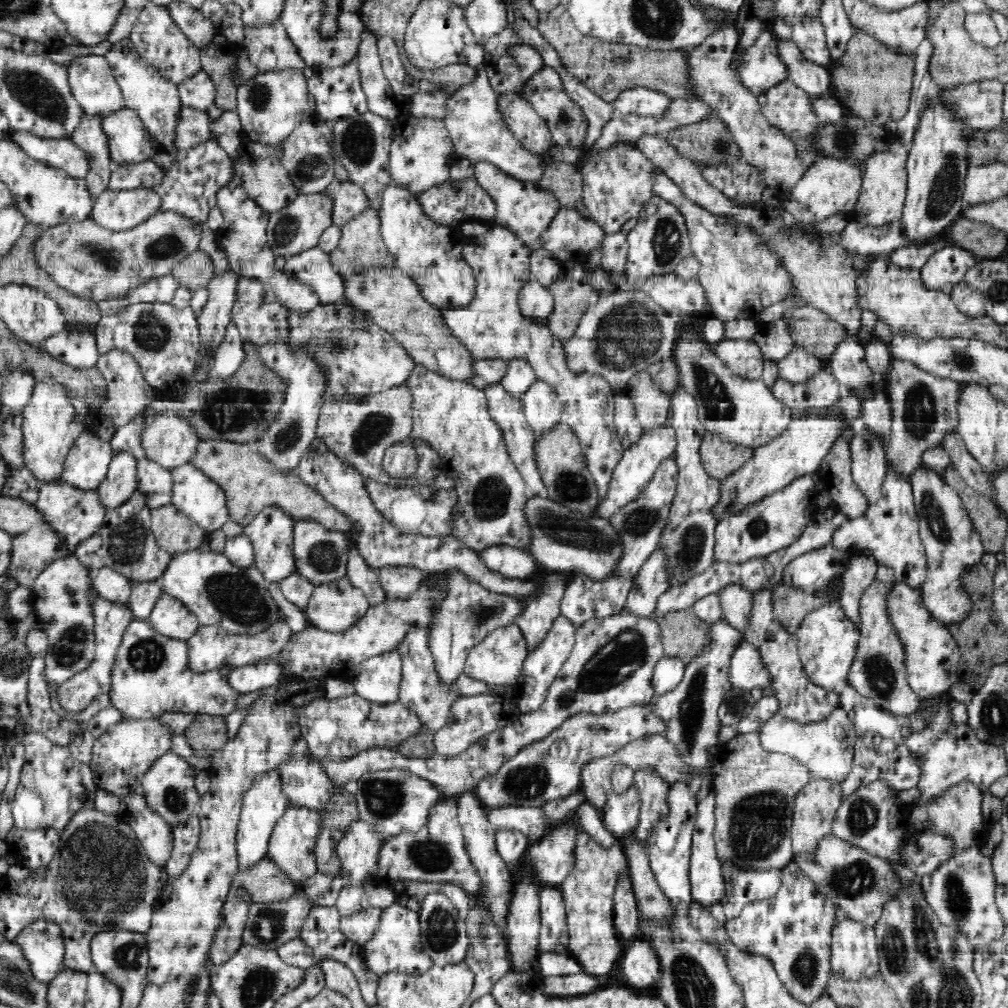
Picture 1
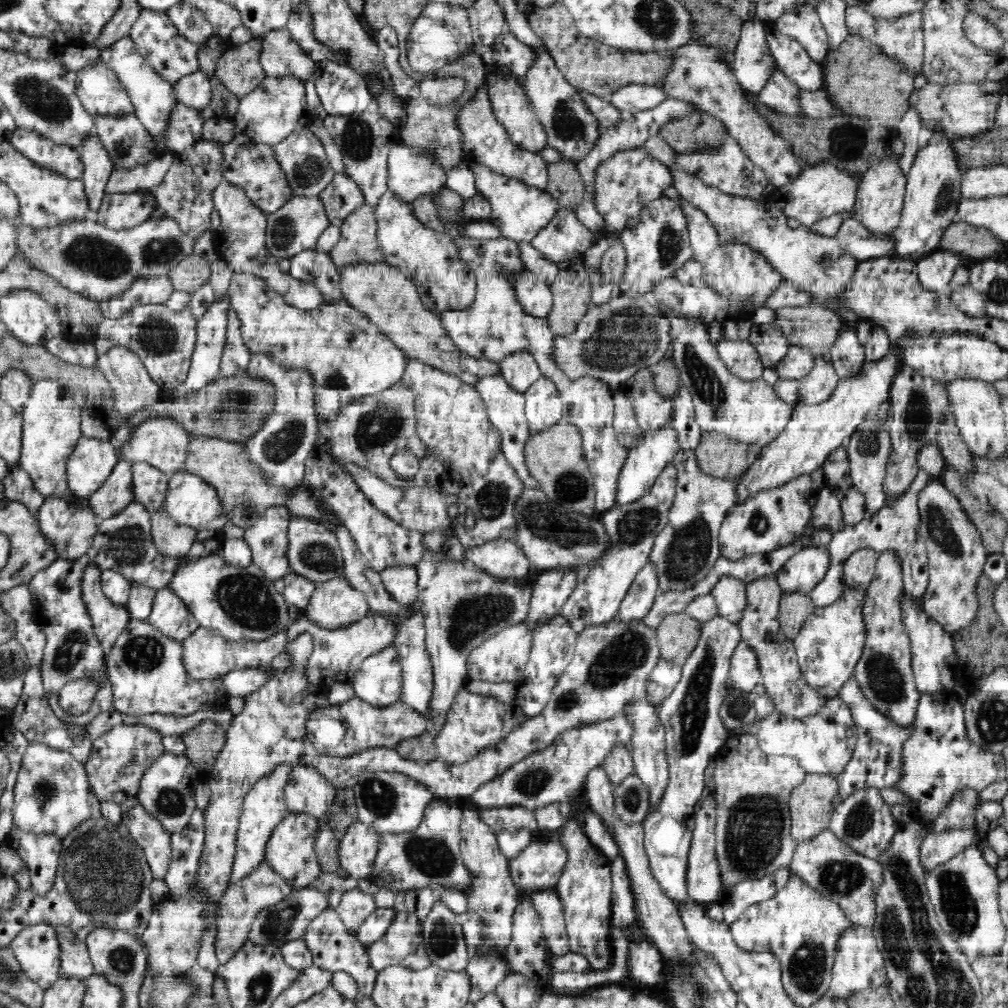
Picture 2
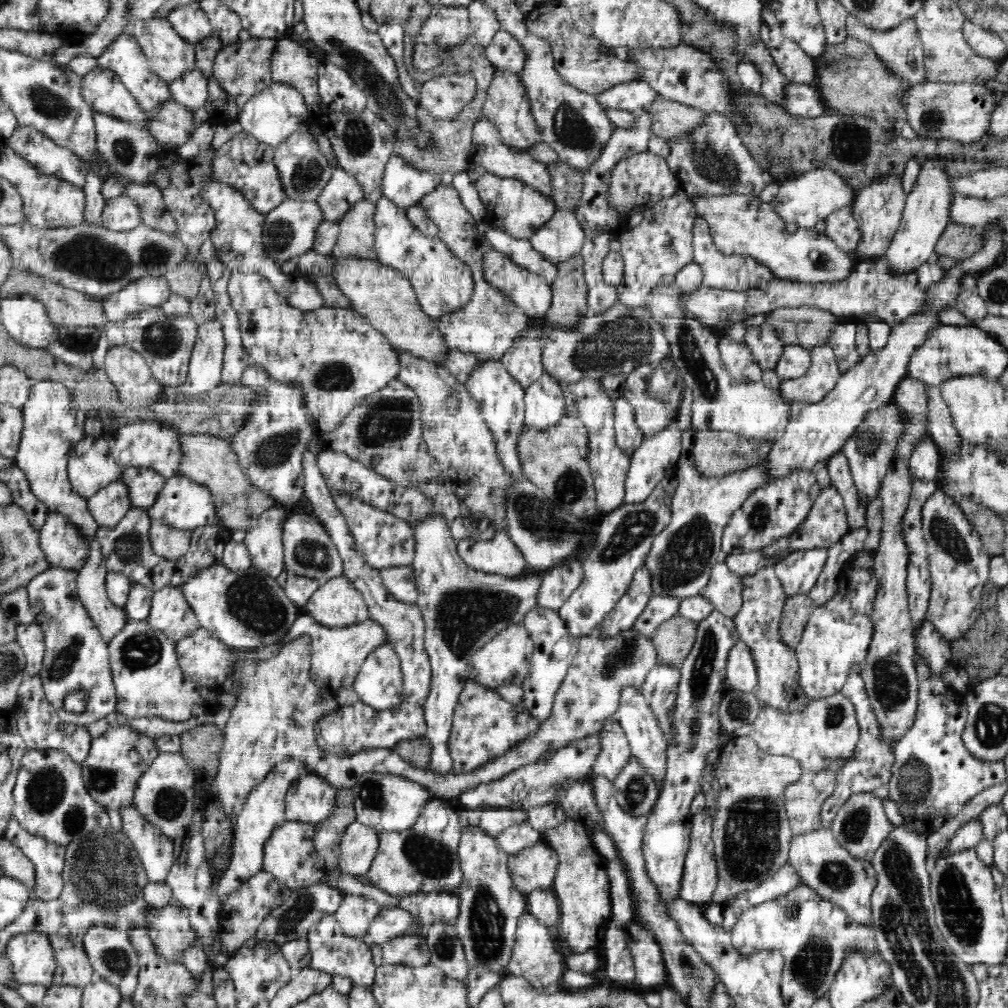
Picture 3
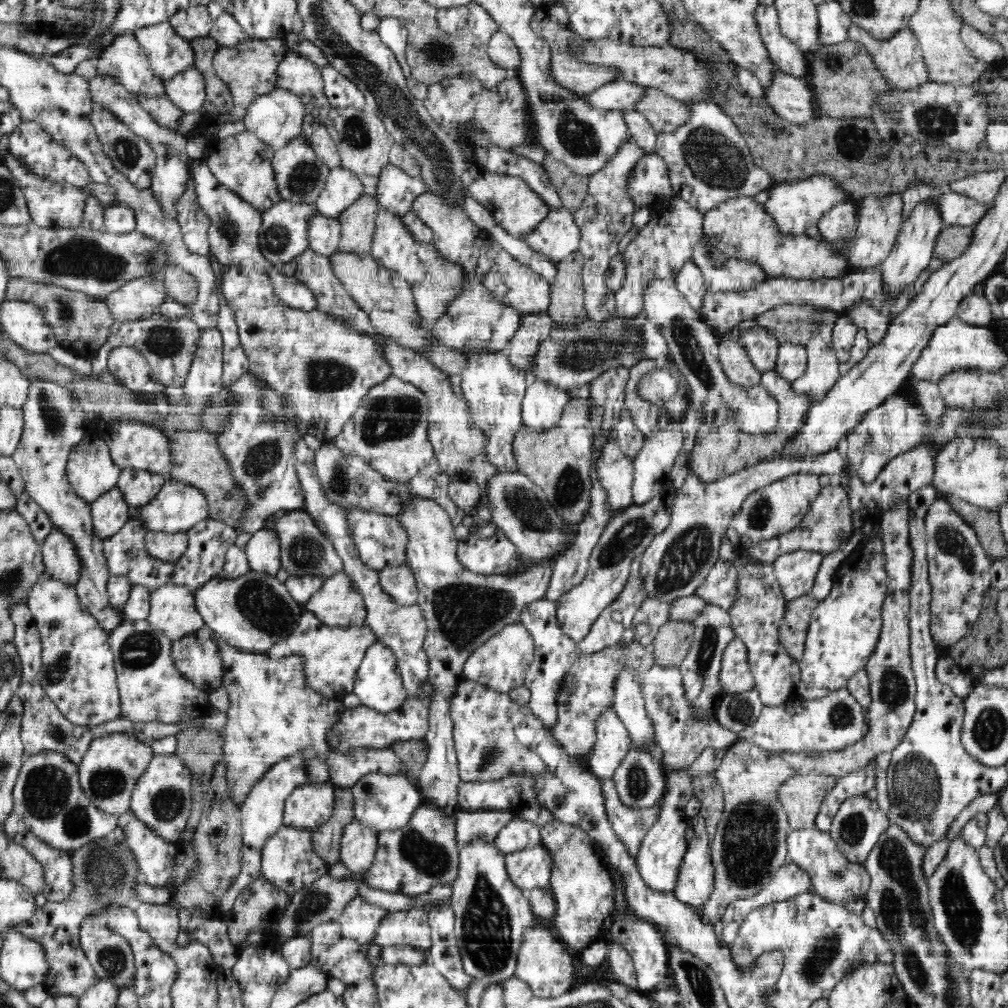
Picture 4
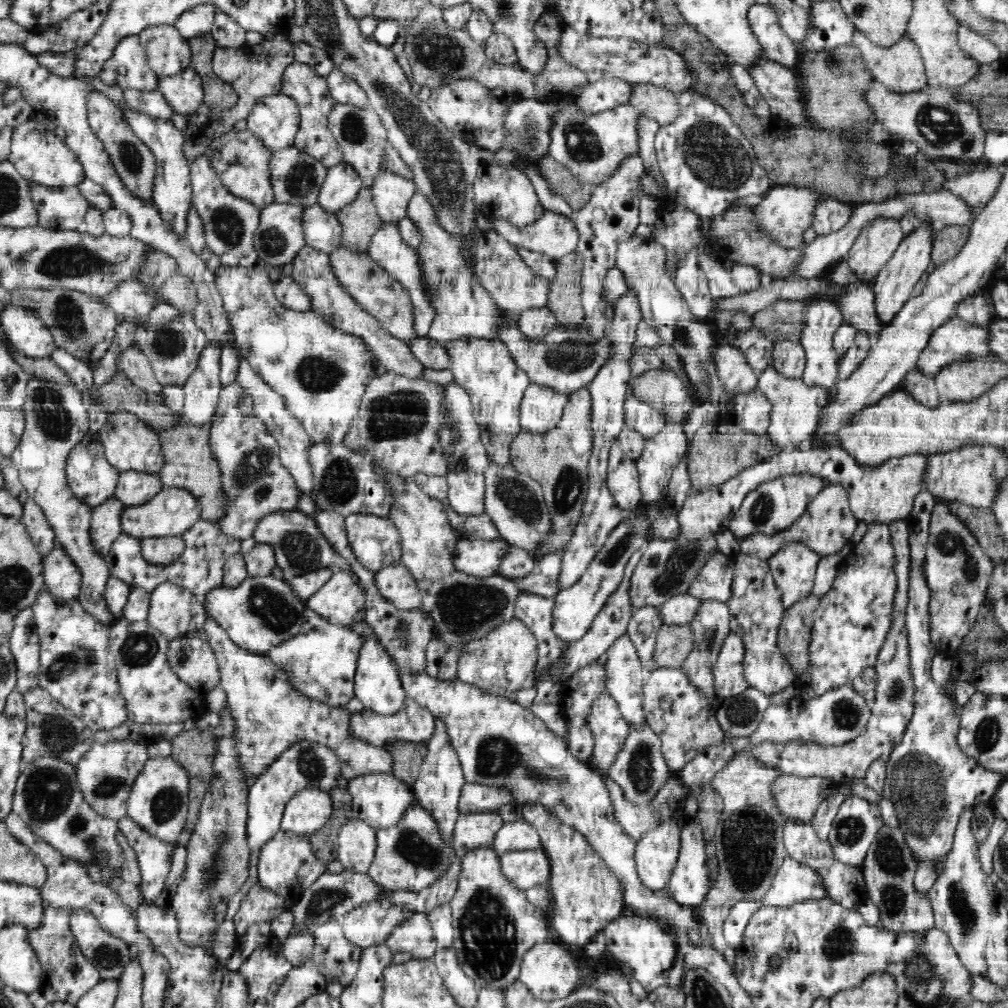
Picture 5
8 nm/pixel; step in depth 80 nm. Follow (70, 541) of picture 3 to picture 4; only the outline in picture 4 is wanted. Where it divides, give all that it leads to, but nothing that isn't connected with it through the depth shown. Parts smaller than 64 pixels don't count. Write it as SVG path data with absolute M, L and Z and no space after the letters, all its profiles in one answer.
M54 528L43 540L41 551L45 575L60 579L62 583L75 588L81 575L82 563L80 563L78 553L74 551L74 543L70 542L70 537Z

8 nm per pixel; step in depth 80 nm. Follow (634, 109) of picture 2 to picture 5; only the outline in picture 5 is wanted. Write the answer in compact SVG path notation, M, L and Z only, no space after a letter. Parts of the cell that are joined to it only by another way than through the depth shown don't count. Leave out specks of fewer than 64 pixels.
M612 77L586 81L588 86L572 92L576 96L576 104L584 115L597 115L620 104L628 104L632 96L630 83Z

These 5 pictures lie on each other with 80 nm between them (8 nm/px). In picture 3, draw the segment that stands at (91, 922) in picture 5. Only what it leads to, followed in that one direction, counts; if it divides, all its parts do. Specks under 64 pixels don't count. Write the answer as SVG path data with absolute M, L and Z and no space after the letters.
M92 925L83 933L83 947L86 949L96 978L116 986L122 997L132 997L134 995L138 985L140 965L138 965L138 953L130 942L128 930L124 927Z

